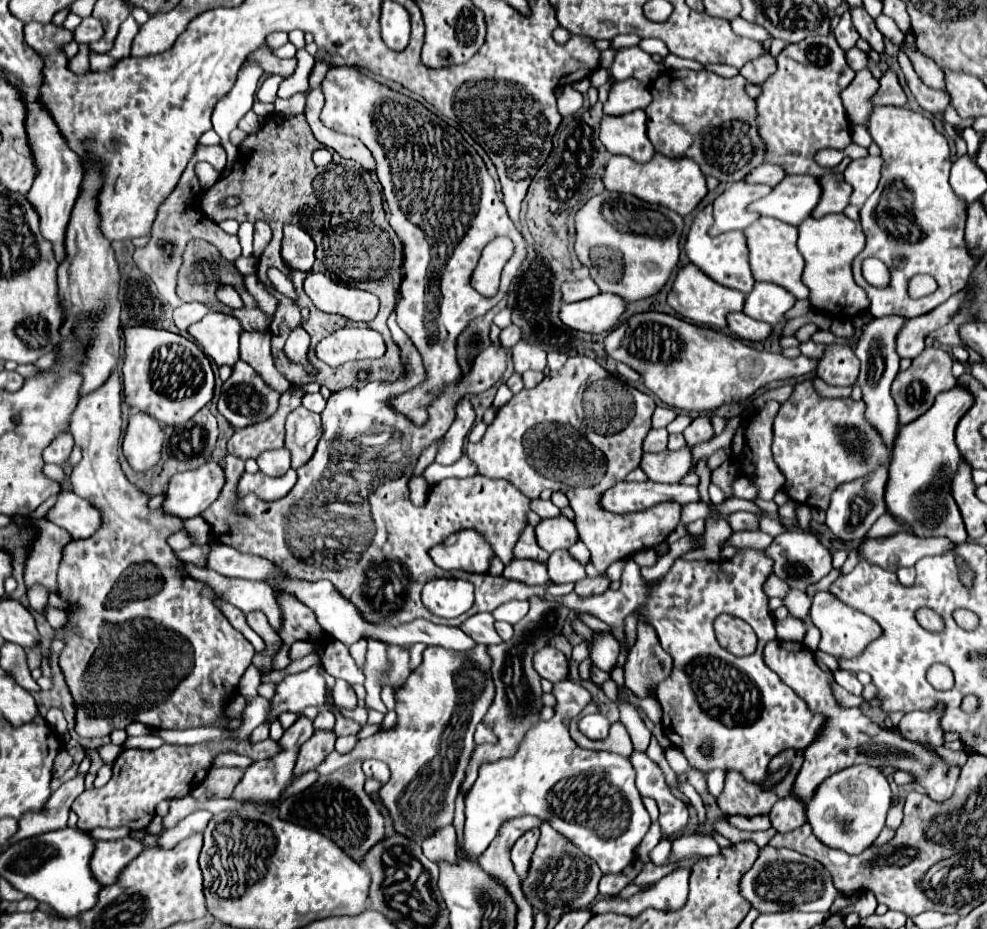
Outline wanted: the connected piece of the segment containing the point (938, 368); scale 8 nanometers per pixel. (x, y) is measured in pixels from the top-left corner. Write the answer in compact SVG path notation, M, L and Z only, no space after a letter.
M926 342L926 348L920 356L916 356L912 360L912 366L904 372L900 372L894 382L892 382L892 398L898 406L898 414L900 414L900 422L902 426L912 422L914 418L918 418L920 414L924 414L932 404L938 392L942 390L950 390L956 384L956 378L952 376L952 356L940 348L934 348L932 342Z

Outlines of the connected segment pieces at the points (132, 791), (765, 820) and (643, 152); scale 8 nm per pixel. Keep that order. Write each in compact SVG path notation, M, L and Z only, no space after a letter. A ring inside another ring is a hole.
M268 738L262 742L246 740L220 740L220 742L202 742L194 746L178 746L178 744L164 744L158 750L138 750L130 748L124 750L112 766L112 778L104 788L84 790L73 802L72 811L78 816L77 827L90 831L90 828L118 828L126 826L128 830L146 830L154 818L154 806L166 798L182 798L190 794L200 782L206 778L214 758L222 752L236 752L250 756L252 760L268 760L282 752L280 742ZM174 760L174 762L170 762ZM162 788L162 790L160 790ZM122 810L126 814L122 814Z
M730 816L728 818L734 826L748 830L748 832L756 832L756 830L768 830L772 826L768 816L754 816L754 818L742 818L742 816Z
M634 110L622 116L604 116L600 122L600 142L610 154L624 154L636 162L654 156L654 148L646 136L646 114Z

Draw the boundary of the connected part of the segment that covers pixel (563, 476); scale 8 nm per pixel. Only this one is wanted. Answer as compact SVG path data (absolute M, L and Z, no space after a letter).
M574 356L568 358L568 362L560 370L548 372L536 388L522 390L512 396L512 400L498 410L482 440L478 444L468 444L466 456L476 464L478 474L494 480L508 480L528 498L538 498L544 488L564 492L576 514L574 524L578 536L588 546L594 568L602 574L612 562L622 560L636 550L656 548L658 544L666 542L680 518L680 504L676 502L660 502L658 506L652 506L646 512L638 514L612 514L600 506L602 494L614 484L622 482L626 474L632 472L632 468L638 468L642 442L652 430L654 408L656 404L648 394L642 394L618 376L608 374L592 358Z

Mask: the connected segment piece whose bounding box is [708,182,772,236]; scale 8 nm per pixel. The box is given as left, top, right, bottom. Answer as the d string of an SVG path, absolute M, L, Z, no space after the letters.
M736 182L726 188L714 202L714 224L710 228L710 236L718 236L730 230L744 230L750 226L758 214L746 212L746 206L762 196L766 196L772 188L766 184L746 184Z

